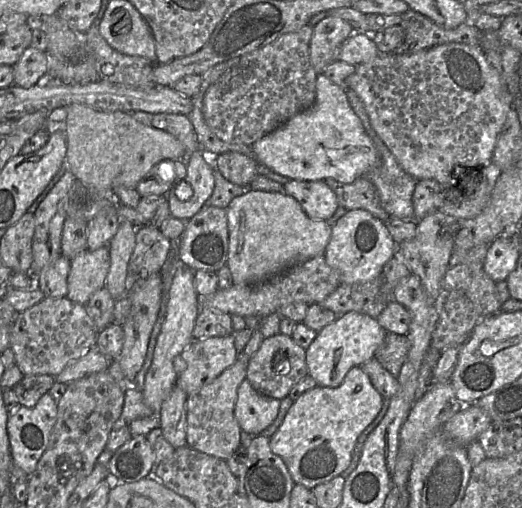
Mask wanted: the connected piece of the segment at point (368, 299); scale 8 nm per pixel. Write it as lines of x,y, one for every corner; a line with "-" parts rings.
381,273
372,281
340,285
320,305
337,316
358,312
378,319
388,303
389,300
383,292

